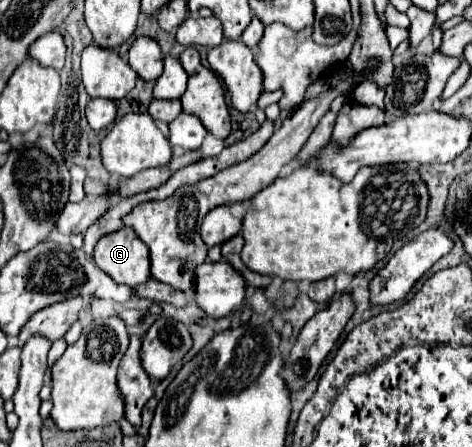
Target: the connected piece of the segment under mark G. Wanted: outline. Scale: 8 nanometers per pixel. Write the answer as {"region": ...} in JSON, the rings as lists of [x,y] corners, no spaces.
{"region":[[[122,227],[104,235],[94,247],[94,263],[112,275],[116,283],[128,287],[150,279],[148,247],[136,237],[132,227]]]}

